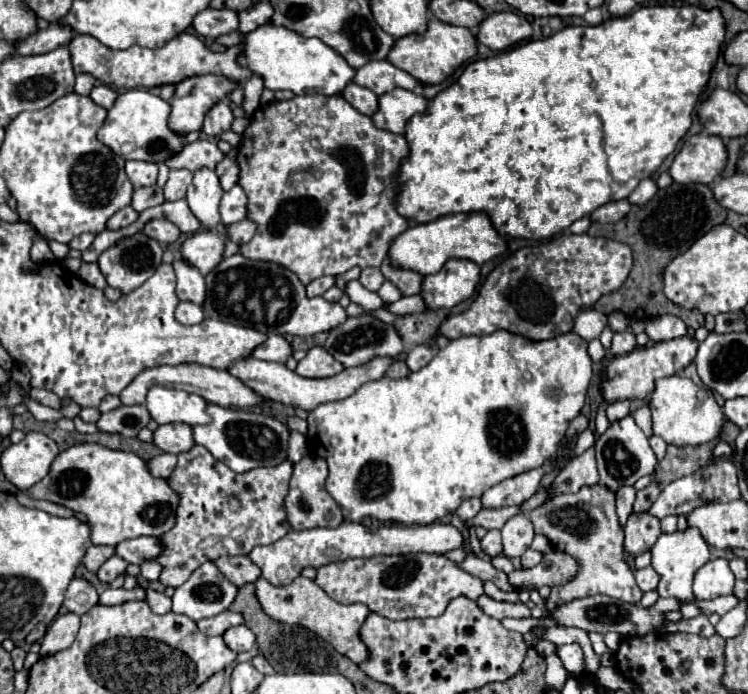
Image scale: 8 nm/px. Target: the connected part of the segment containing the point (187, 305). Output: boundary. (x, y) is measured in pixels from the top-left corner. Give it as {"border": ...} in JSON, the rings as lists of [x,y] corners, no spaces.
{"border":[[[179,302],[177,310],[175,310],[175,318],[181,324],[199,324],[203,322],[203,308],[193,304],[193,302]]]}

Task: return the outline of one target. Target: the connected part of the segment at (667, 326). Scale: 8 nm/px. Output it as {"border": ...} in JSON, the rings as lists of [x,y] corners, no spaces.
{"border":[[[659,316],[659,318],[651,318],[645,322],[645,334],[653,342],[663,342],[663,340],[673,340],[673,338],[685,336],[687,326],[677,316]]]}

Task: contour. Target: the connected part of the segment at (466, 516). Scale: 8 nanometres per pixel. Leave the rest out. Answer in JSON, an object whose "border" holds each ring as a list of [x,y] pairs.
{"border":[[[467,498],[467,500],[457,508],[455,514],[459,514],[463,520],[471,520],[471,518],[475,518],[475,514],[477,514],[481,508],[483,508],[483,506],[481,506],[481,500],[479,500],[479,498]]]}

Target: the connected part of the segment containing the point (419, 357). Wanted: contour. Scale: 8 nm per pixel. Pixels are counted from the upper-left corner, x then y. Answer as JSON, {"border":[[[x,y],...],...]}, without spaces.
{"border":[[[415,346],[415,348],[411,348],[411,350],[407,352],[407,360],[405,360],[405,364],[409,366],[409,370],[415,372],[415,370],[427,366],[431,358],[433,358],[431,348],[427,348],[427,346]]]}

